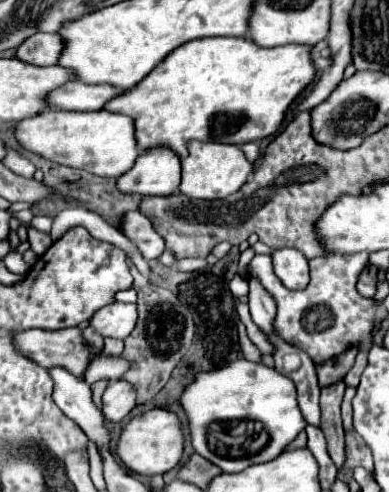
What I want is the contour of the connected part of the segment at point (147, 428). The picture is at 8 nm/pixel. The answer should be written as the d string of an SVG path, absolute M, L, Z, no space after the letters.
M163 408L149 410L131 418L117 440L117 458L123 462L127 470L141 476L155 476L165 474L167 470L175 468L183 454L183 432L179 428L179 418Z

